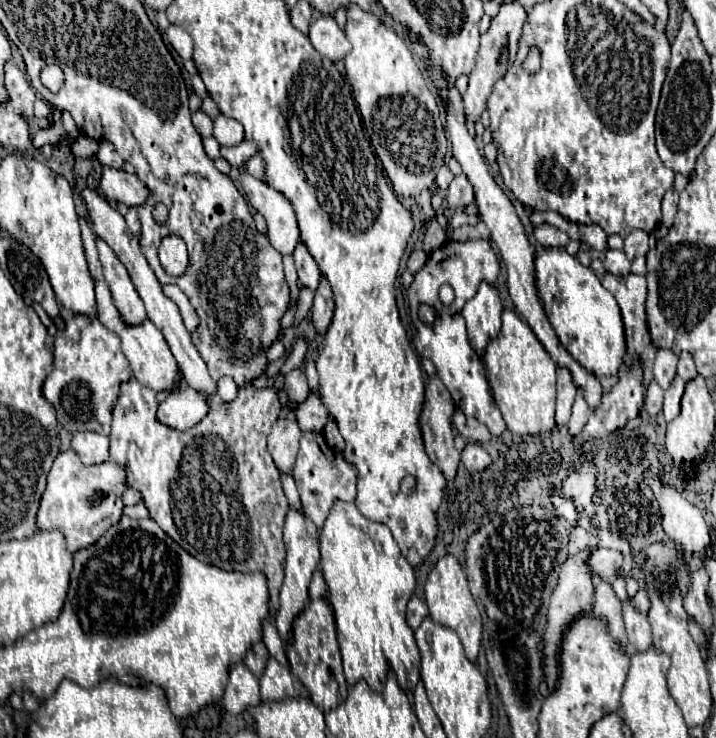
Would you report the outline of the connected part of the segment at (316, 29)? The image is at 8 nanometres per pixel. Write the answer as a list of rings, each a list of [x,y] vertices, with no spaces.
[[[322,14],[316,22],[310,24],[308,38],[310,38],[312,46],[324,58],[328,58],[332,62],[342,60],[352,48],[346,34],[344,34],[344,30],[336,24],[334,16],[330,16],[330,14]]]

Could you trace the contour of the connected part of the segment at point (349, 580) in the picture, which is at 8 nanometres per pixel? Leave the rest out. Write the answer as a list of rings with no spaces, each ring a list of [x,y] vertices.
[[[336,500],[324,526],[320,528],[320,552],[320,572],[328,586],[326,600],[336,620],[336,636],[340,644],[346,682],[356,684],[360,678],[364,678],[374,690],[380,692],[386,680],[386,672],[392,666],[398,676],[398,684],[406,692],[414,690],[416,682],[420,680],[420,654],[414,640],[414,632],[406,624],[406,604],[414,592],[416,580],[412,566],[400,554],[400,548],[394,542],[390,530],[384,524],[366,520],[354,502]]]

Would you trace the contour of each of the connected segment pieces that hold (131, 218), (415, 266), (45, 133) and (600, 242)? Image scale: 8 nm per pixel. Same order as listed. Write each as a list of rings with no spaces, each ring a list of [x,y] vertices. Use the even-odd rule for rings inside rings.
[[[130,206],[130,208],[128,208],[126,224],[128,224],[128,228],[132,230],[132,234],[134,234],[136,238],[140,238],[140,220],[138,220],[138,212],[136,212],[136,208],[134,208],[134,206]]]
[[[414,250],[414,252],[410,254],[410,258],[408,258],[408,270],[410,270],[412,274],[416,274],[418,270],[422,270],[426,258],[428,258],[428,256],[426,256],[424,250]]]
[[[62,122],[53,124],[49,129],[40,129],[32,137],[32,143],[35,148],[40,149],[44,144],[55,145],[64,138],[66,132]]]
[[[582,226],[580,230],[580,240],[590,244],[594,250],[604,250],[606,248],[606,234],[600,226]]]

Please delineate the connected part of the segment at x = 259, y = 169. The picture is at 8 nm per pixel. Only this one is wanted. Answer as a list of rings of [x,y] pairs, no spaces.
[[[252,156],[250,160],[246,160],[242,164],[242,170],[248,170],[248,174],[252,174],[254,178],[262,178],[264,176],[264,162],[260,156]]]

